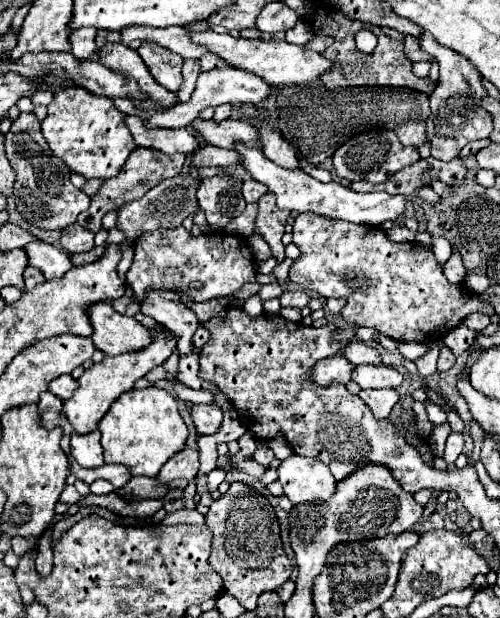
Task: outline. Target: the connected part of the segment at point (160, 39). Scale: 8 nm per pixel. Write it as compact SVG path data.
M173 26L173 28L125 28L123 34L123 44L129 44L133 40L143 40L143 42L155 42L159 46L165 46L167 50L183 56L183 58L201 58L207 48L193 44L187 38L185 28Z

